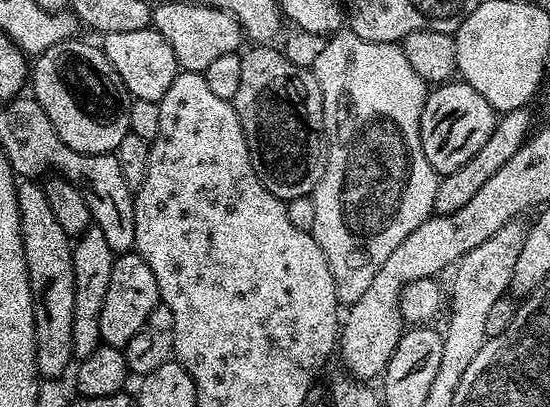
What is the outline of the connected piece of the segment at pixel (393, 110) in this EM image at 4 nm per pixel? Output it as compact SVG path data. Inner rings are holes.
M339 31L327 40L324 51L320 51L320 59L316 59L312 72L314 78L320 83L326 145L330 149L324 175L312 194L316 203L316 223L312 232L316 243L322 248L330 264L339 302L349 307L356 303L356 299L360 299L360 295L364 295L364 291L368 291L368 286L372 284L372 279L376 279L376 271L380 271L384 259L388 259L388 255L392 255L392 251L396 251L396 247L400 247L400 243L404 243L404 239L408 239L408 235L412 235L412 231L416 231L416 227L420 227L420 223L427 221L434 213L434 200L440 174L432 167L432 163L428 163L424 155L424 147L420 143L420 115L424 111L428 85L420 79L420 75L416 75L416 71L412 71L412 63L404 59L401 44L372 43L368 39L360 39L355 33L349 31Z

